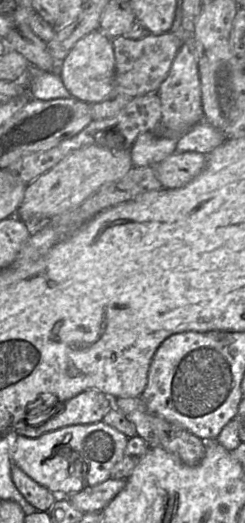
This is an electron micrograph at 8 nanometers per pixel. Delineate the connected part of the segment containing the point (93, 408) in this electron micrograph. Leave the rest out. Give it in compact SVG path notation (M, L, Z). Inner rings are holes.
M86 390L66 401L61 411L42 424L28 424L19 427L16 434L37 438L71 425L92 424L102 421L114 407L113 399L98 390Z

